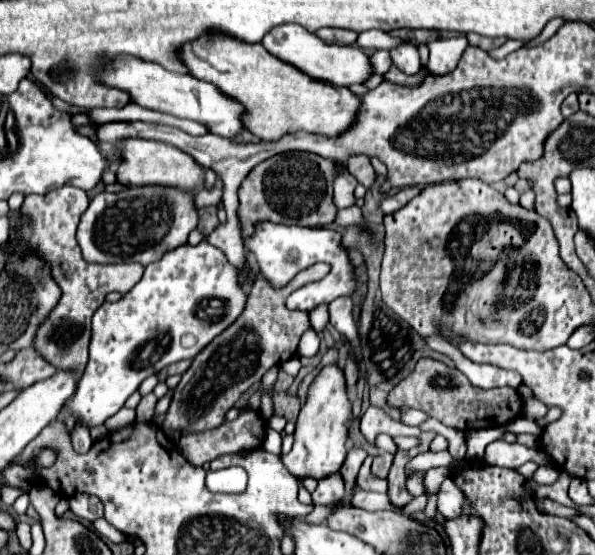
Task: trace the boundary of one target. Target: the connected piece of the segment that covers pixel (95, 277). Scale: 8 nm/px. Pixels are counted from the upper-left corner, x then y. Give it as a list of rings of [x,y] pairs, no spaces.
[[[60,187],[46,195],[26,195],[26,201],[20,209],[22,217],[18,229],[18,239],[34,245],[44,255],[44,259],[52,267],[54,281],[58,281],[62,289],[62,299],[50,313],[46,325],[38,329],[34,347],[38,349],[38,353],[42,353],[42,357],[48,357],[48,361],[56,369],[70,369],[78,375],[82,373],[82,369],[86,369],[90,319],[94,311],[104,303],[108,293],[128,293],[144,273],[140,265],[100,265],[84,261],[82,251],[76,243],[76,225],[86,207],[88,195],[78,187]]]

